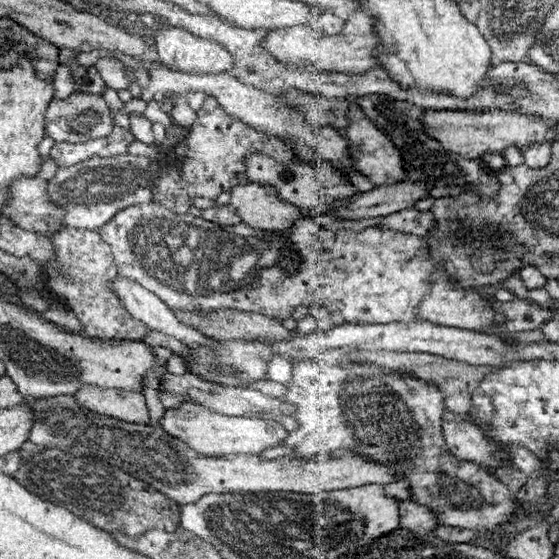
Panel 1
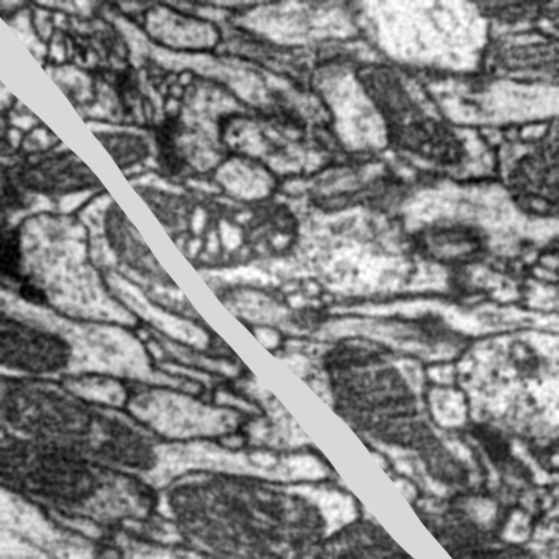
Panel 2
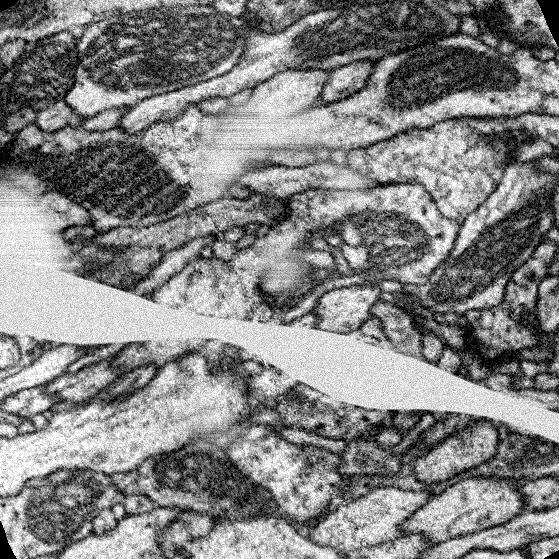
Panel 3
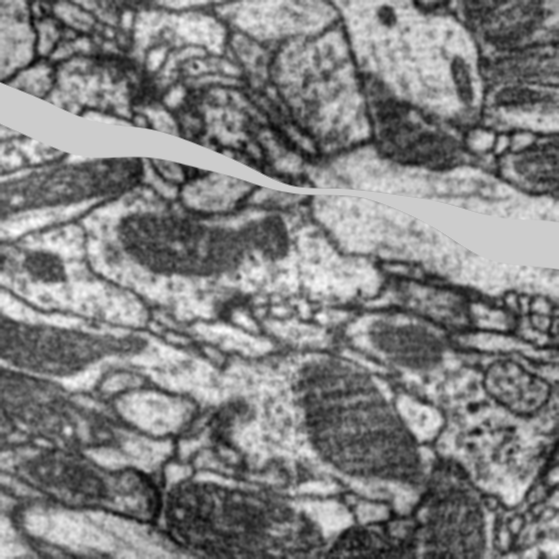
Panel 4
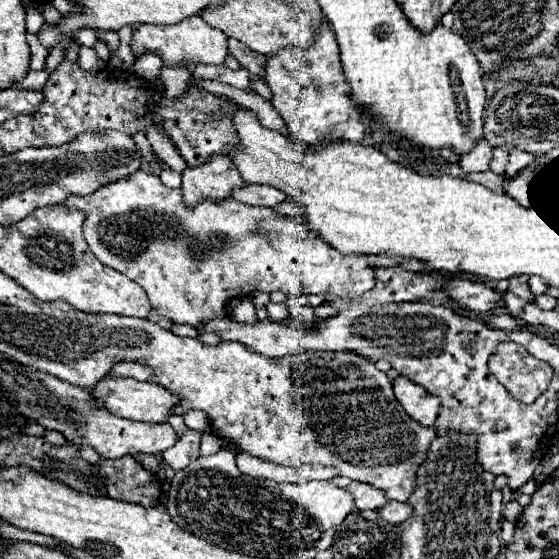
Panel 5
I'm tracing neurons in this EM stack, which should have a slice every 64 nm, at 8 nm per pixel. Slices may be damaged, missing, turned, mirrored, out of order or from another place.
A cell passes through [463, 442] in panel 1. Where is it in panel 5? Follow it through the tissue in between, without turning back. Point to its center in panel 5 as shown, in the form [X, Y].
[417, 403]

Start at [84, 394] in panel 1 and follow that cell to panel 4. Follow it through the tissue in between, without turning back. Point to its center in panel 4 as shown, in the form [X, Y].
[114, 383]

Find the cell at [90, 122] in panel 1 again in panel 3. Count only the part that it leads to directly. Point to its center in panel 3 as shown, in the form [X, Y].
[555, 294]

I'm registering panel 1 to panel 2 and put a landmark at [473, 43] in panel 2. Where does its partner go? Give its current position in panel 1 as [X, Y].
[477, 73]

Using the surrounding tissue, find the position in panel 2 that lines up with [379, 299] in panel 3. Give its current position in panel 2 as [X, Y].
[201, 169]

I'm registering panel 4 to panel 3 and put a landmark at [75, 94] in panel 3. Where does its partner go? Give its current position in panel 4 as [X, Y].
[349, 524]

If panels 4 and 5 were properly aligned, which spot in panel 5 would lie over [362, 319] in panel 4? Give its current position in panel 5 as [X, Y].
[363, 315]

